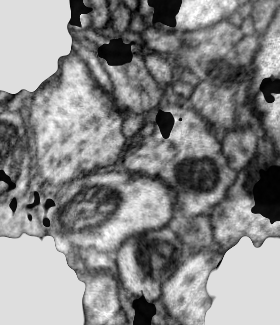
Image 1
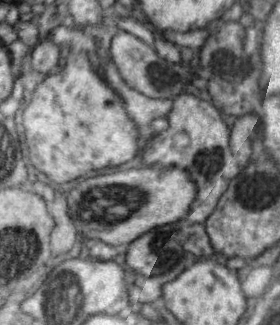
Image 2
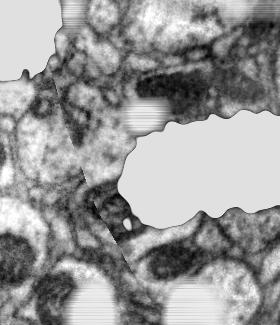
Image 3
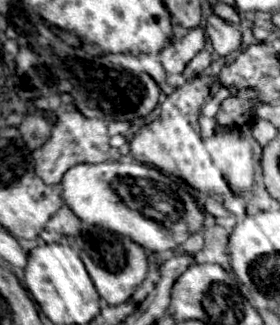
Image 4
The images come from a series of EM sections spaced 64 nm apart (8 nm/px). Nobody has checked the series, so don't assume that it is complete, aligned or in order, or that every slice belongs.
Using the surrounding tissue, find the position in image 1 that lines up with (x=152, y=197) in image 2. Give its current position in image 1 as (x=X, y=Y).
(x=136, y=197)

